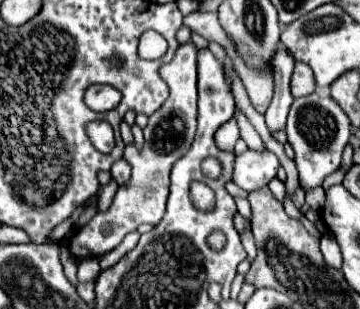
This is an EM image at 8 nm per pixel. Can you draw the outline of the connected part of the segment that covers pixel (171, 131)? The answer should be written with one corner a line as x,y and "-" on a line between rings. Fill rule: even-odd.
189,40
181,44
175,52
175,58
165,66
159,68
161,78
167,82
171,94
163,102
155,114
149,116
149,124
143,130
145,146
139,152
135,146
125,148
125,160
131,166
131,180
127,188
119,188
113,204
107,212
95,214
85,228
73,232
69,240
71,254
77,256
101,256
113,250
125,234
137,230
141,224
157,226
165,214
165,202
169,196
169,174
171,166
187,154
191,148
195,130
197,130
197,48

